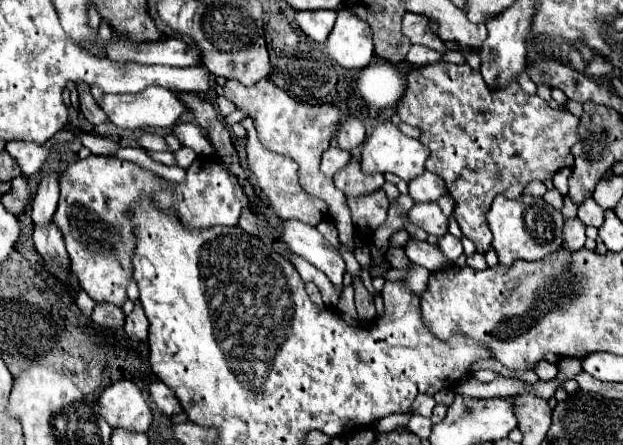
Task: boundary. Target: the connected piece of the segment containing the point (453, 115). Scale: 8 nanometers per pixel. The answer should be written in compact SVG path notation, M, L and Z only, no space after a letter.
M436 62L436 64L428 64L428 66L422 66L422 68L414 68L408 76L406 76L406 82L408 82L408 88L398 104L398 114L402 118L402 122L406 124L412 124L412 126L418 126L422 130L422 136L420 136L420 142L426 144L430 148L430 158L426 160L426 170L438 174L440 178L444 178L446 182L446 188L448 188L448 194L456 200L456 210L454 210L454 218L462 230L462 234L466 238L470 238L474 244L476 244L476 250L478 252L486 252L490 248L490 242L492 242L492 232L486 224L486 212L492 204L492 200L502 192L504 196L508 198L516 198L522 194L524 186L532 180L550 180L558 170L562 168L572 168L574 164L574 156L570 154L570 148L576 144L576 126L578 126L578 118L574 114L570 114L566 108L550 108L548 102L544 102L538 94L532 94L528 96L526 92L520 92L520 84L516 82L510 82L506 88L500 88L500 90L490 90L482 78L482 74L478 70L472 70L468 64L448 64L448 62Z

